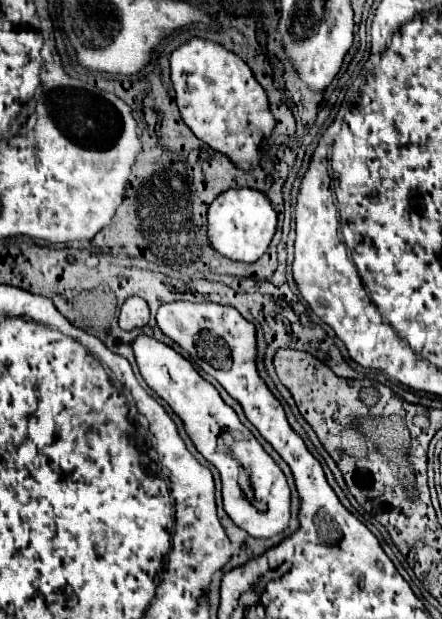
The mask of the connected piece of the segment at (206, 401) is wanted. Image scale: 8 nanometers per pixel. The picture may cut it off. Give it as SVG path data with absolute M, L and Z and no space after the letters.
M141 334L133 342L133 350L147 386L171 406L171 410L183 420L185 432L197 452L219 470L223 482L223 506L229 518L255 538L281 534L289 522L291 490L281 468L263 450L257 438L239 422L235 410L229 408L215 386L201 378L193 364L171 346Z

